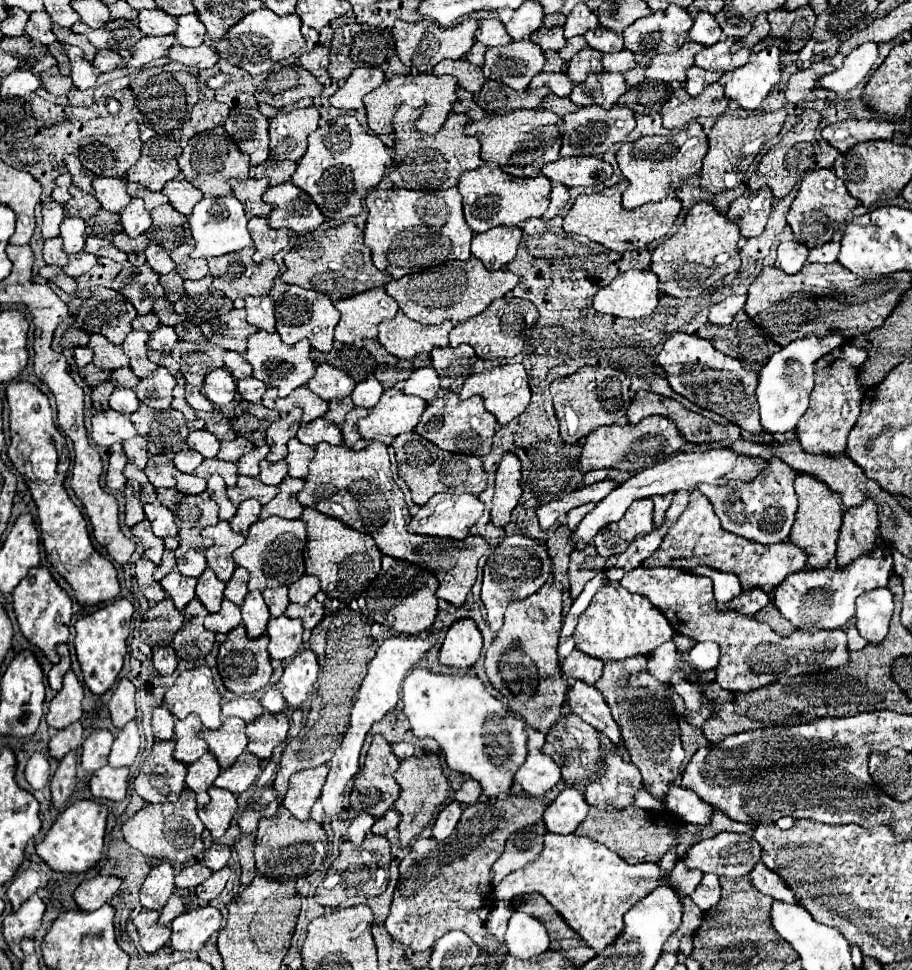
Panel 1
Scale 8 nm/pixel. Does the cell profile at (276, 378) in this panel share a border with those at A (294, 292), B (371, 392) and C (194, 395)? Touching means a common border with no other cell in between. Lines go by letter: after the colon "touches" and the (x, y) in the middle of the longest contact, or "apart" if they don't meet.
A: touches (295, 342)
B: apart
C: apart

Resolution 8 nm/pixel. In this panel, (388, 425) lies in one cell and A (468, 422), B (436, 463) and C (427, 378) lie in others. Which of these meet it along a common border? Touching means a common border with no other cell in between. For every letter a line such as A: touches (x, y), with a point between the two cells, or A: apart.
A: touches (420, 415)
B: touches (404, 432)
C: touches (412, 395)

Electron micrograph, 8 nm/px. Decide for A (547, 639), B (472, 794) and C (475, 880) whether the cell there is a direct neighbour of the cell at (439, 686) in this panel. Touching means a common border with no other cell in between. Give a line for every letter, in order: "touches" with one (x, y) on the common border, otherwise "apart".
A: touches (517, 716)
B: touches (477, 781)
C: touches (499, 796)

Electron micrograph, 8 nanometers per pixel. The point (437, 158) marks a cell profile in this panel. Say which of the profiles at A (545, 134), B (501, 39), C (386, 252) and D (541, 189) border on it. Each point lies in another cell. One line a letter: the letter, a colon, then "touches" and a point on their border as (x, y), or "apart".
A: touches (477, 139)
B: apart
C: touches (424, 189)
D: touches (467, 170)

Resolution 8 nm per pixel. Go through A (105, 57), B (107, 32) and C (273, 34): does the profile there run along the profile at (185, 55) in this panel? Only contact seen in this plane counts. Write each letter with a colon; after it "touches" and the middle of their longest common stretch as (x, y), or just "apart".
A: apart
B: apart
C: touches (215, 49)

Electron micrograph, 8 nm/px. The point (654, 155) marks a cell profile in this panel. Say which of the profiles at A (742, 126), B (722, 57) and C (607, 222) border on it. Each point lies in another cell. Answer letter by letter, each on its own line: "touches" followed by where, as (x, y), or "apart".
A: touches (705, 154)
B: apart
C: touches (645, 203)

